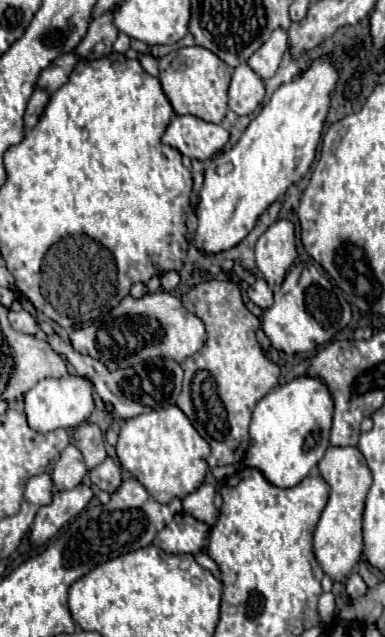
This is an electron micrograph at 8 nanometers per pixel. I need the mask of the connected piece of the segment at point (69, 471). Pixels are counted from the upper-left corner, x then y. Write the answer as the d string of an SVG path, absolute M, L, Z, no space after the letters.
M68 445L68 449L64 449L64 453L60 453L60 459L54 463L52 481L58 491L74 489L82 483L86 473L88 473L88 467L82 459L80 449L76 445Z

